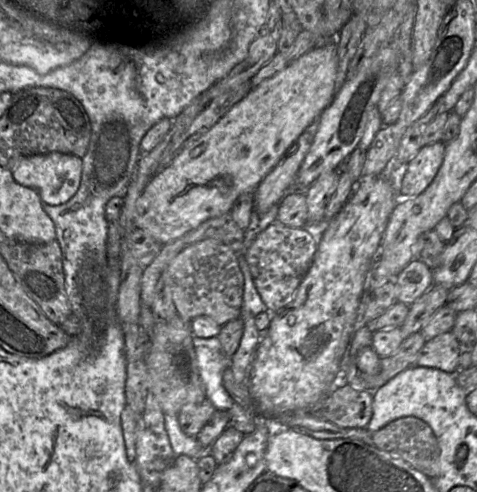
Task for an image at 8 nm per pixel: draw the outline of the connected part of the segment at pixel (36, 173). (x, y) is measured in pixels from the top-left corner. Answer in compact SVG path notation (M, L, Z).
M60 152L29 155L20 160L12 175L17 183L36 190L42 202L59 205L70 200L80 186L82 158Z

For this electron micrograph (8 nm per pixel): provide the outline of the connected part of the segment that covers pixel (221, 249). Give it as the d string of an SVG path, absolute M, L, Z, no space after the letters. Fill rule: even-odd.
M203 240L181 251L164 272L164 287L170 288L177 315L186 322L191 322L198 316L208 316L218 325L223 326L240 316L243 303L244 277L238 264L237 253L219 240Z

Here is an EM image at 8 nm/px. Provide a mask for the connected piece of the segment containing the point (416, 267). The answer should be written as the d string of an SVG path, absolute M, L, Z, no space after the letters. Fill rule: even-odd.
M412 259L394 279L398 288L398 302L411 305L432 285L432 270L423 262Z

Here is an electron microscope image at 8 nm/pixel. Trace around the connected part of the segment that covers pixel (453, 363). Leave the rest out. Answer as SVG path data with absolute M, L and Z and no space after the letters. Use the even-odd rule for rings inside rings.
M449 331L426 341L415 361L416 366L430 367L449 374L459 369L461 344L453 331Z

